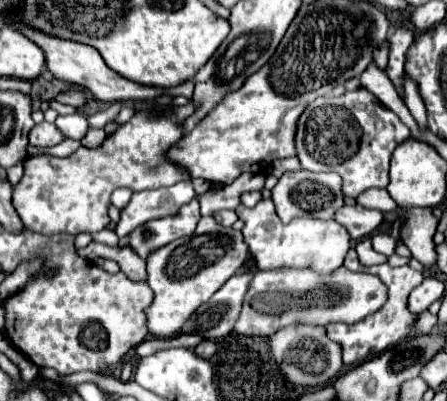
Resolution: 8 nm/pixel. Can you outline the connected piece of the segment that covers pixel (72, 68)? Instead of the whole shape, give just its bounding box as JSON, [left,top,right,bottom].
[18,25,194,103]

